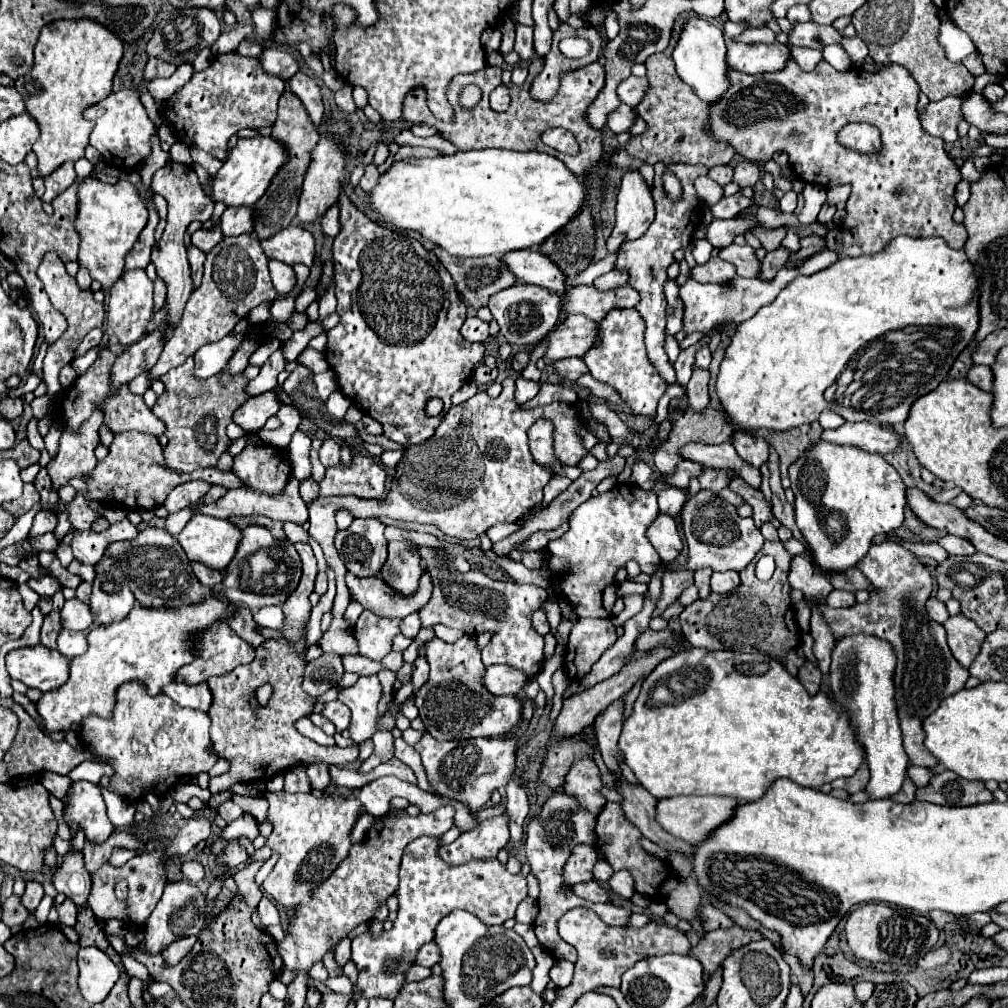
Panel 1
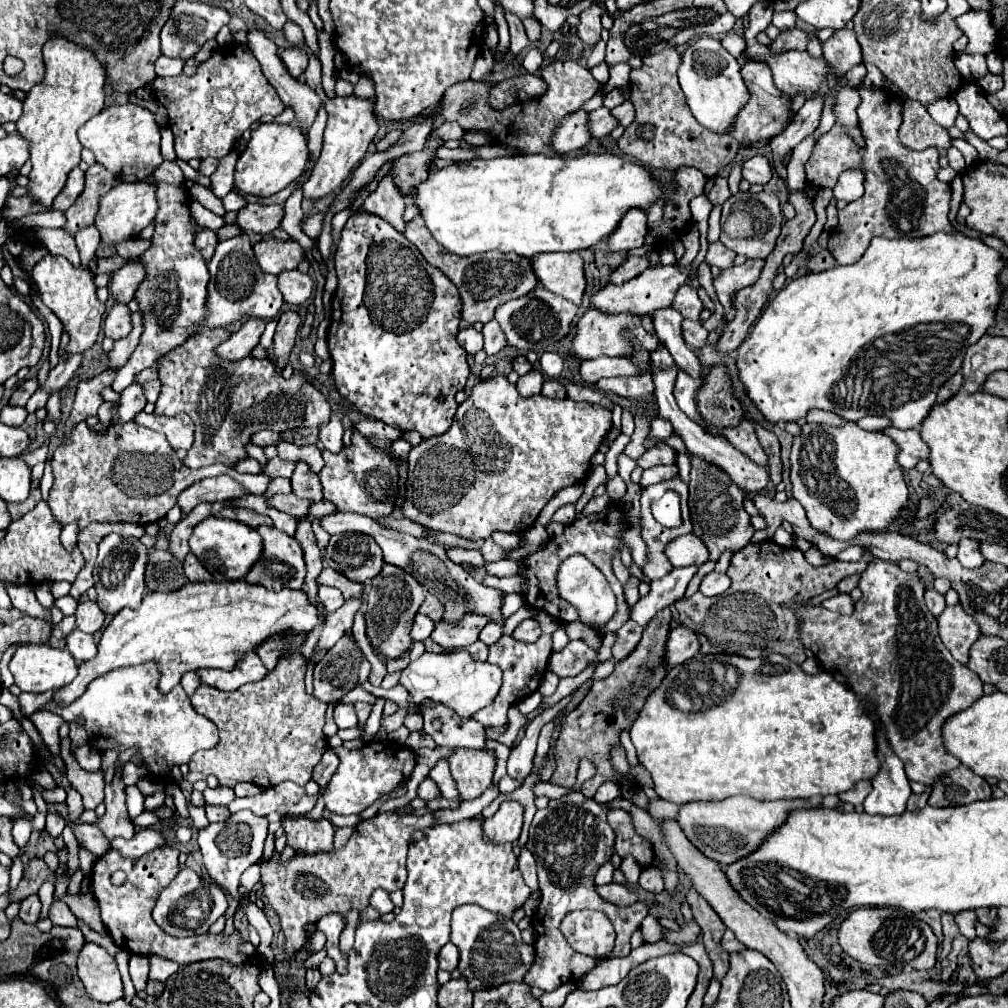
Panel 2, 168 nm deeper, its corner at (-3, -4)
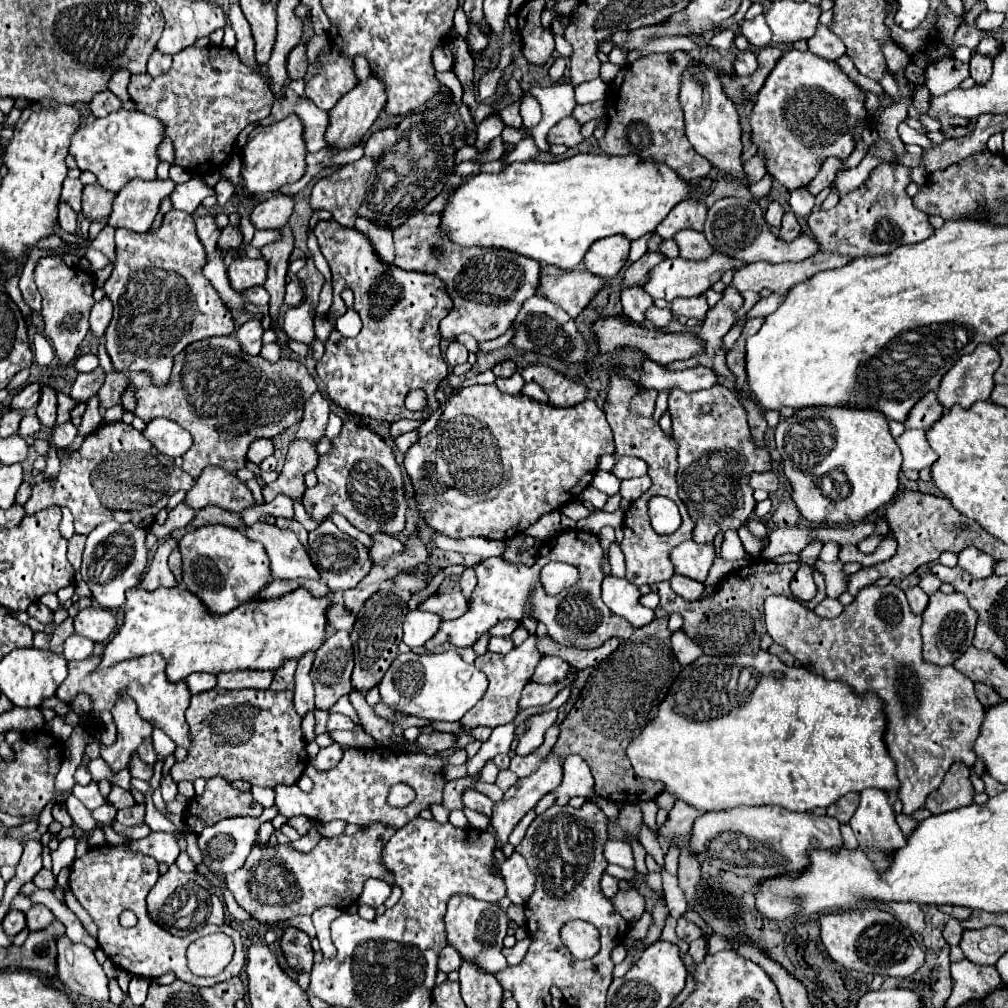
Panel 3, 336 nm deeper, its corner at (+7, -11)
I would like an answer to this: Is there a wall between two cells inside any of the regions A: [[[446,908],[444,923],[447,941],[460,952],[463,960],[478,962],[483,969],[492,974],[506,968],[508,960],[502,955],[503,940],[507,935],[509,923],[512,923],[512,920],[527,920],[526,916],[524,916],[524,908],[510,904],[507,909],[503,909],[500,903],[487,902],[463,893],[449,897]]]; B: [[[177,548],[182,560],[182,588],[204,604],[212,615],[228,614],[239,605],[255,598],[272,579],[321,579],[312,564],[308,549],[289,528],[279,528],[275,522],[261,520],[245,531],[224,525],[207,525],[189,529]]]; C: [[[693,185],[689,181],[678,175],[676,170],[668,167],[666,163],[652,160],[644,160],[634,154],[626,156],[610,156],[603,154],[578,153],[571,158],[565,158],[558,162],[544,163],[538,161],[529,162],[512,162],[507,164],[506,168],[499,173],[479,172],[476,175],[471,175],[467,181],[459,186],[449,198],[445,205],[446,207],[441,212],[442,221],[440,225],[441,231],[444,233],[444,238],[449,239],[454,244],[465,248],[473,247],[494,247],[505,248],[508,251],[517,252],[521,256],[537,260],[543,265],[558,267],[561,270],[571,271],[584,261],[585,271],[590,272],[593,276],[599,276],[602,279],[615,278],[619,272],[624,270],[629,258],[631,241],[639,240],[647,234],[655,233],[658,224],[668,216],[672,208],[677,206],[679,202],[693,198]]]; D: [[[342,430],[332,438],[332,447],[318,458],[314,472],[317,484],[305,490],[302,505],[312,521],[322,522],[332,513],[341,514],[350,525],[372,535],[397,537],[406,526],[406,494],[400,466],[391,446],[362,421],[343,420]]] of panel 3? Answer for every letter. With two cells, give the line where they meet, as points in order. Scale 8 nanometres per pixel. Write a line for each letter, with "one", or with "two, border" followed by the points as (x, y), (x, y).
A: one
B: two, border (245, 531), (244, 534), (247, 537), (257, 540), (263, 546), (269, 560), (272, 578)
C: two, border (631, 240), (622, 234), (598, 239), (585, 252), (583, 259)
D: one

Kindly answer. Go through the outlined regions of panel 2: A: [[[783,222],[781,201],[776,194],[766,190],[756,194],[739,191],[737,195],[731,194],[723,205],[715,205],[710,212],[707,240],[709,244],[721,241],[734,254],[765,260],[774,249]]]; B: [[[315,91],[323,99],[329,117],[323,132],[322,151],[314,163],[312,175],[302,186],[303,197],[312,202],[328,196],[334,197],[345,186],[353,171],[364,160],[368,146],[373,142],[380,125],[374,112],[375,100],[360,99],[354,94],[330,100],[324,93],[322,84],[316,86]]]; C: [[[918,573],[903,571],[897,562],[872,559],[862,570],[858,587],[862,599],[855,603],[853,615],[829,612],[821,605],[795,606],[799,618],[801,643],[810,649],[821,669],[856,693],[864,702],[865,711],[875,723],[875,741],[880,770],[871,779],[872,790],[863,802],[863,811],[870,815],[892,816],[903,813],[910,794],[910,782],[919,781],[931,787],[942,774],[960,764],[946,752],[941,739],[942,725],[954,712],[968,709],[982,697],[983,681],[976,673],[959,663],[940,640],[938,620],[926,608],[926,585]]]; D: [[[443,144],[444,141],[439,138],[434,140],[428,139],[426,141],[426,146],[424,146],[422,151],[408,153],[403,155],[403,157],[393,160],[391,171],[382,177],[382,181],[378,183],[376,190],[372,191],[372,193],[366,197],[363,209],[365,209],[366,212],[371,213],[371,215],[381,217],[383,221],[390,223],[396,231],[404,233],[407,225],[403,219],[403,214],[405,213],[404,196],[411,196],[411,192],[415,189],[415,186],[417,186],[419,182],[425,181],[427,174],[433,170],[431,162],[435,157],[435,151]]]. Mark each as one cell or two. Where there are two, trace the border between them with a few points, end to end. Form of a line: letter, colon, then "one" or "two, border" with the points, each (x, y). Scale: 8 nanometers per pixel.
A: two, border (722, 205), (720, 210), (721, 216), (718, 222), (721, 228), (719, 240)
B: one
C: two, border (861, 698), (868, 697), (875, 705), (889, 745), (902, 761), (909, 782)
D: two, border (390, 171), (397, 184), (403, 196)

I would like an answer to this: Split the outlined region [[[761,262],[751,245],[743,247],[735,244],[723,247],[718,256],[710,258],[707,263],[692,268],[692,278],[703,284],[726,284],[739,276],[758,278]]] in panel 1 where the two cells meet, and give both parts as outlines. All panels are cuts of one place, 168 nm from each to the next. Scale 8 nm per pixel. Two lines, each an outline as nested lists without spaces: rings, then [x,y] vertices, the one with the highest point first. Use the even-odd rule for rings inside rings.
[[[734,242],[728,247],[723,247],[718,256],[735,266],[736,276],[749,279],[758,278],[761,262],[756,258],[755,250],[751,245],[745,244],[742,247]]]
[[[719,256],[710,258],[707,263],[692,268],[692,278],[703,284],[726,284],[736,276],[736,268],[732,263],[720,259]]]

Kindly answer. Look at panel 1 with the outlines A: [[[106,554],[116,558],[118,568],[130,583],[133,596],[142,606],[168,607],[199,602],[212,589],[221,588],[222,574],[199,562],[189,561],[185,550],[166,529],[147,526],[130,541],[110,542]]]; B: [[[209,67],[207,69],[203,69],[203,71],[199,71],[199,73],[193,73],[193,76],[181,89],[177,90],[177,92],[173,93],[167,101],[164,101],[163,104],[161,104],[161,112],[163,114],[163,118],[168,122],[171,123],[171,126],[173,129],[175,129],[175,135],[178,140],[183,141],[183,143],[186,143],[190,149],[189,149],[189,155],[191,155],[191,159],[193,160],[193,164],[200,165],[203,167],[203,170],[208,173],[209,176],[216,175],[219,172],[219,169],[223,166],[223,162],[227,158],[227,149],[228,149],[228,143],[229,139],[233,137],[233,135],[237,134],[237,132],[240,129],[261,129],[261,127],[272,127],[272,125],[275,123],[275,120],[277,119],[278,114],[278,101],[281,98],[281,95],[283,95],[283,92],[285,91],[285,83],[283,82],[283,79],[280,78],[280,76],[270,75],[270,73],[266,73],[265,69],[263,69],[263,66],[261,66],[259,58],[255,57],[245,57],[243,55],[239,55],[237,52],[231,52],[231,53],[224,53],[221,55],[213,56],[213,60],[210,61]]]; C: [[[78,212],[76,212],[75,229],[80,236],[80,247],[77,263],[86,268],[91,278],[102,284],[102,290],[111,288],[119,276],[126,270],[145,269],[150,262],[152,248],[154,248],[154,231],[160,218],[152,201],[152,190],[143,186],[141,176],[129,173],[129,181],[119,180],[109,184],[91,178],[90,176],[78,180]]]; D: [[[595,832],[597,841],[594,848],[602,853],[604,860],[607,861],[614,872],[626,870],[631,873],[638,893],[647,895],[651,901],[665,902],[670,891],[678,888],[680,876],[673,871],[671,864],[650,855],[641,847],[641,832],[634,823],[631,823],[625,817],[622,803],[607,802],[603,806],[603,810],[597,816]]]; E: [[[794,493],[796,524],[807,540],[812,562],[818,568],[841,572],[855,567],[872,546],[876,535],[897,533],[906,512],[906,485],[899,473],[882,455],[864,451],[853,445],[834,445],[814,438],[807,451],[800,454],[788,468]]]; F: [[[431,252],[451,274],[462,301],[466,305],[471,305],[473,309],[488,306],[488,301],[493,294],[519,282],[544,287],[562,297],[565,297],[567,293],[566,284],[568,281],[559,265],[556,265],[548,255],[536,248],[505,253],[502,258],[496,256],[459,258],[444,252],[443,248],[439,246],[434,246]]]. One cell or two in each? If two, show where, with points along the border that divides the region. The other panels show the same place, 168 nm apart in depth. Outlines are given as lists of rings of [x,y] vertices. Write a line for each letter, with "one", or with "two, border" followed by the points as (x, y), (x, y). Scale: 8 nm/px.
A: two, border (192, 562), (190, 566), (194, 576), (211, 589)
B: two, border (190, 148), (196, 147), (206, 151), (222, 162)
C: two, border (129, 181), (138, 189), (148, 214), (144, 227), (124, 257), (122, 267), (124, 271)
D: one
E: one
F: two, border (502, 257), (502, 261), (519, 281)

